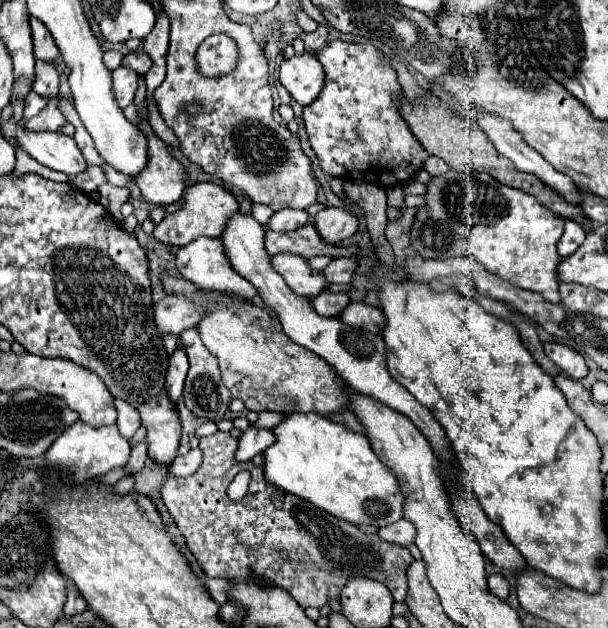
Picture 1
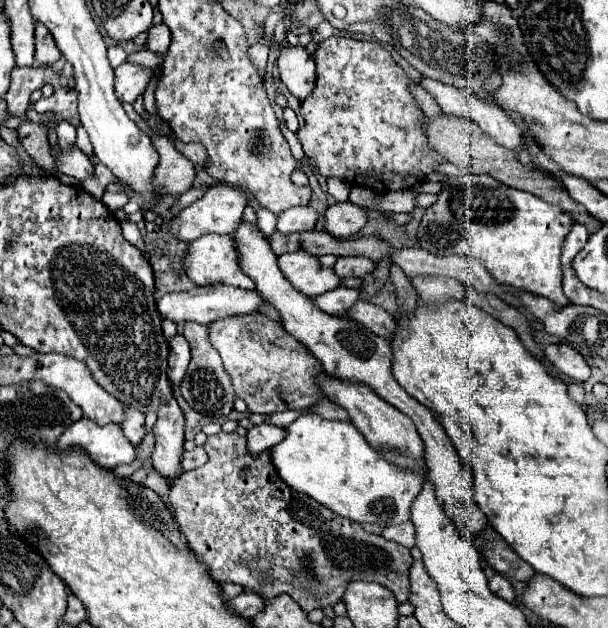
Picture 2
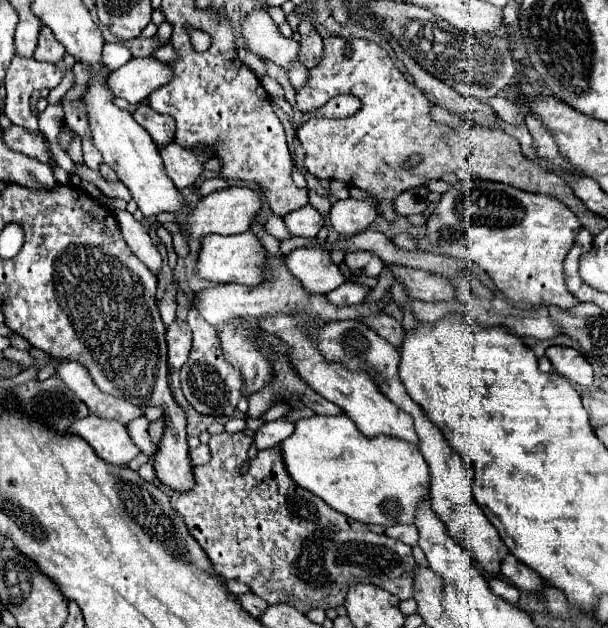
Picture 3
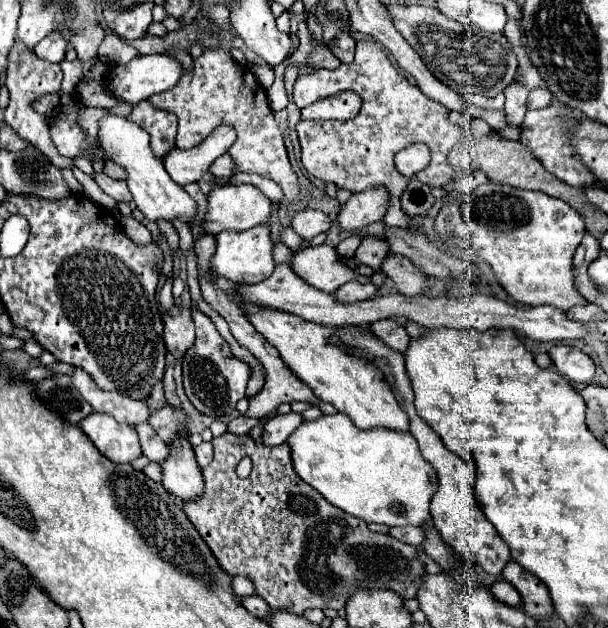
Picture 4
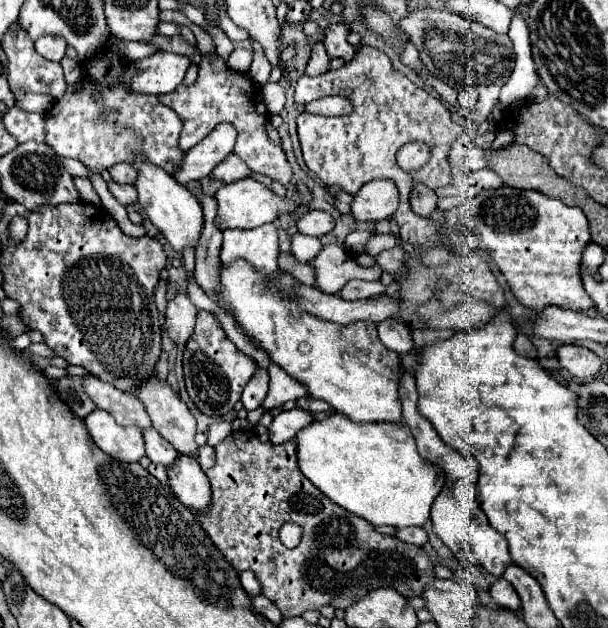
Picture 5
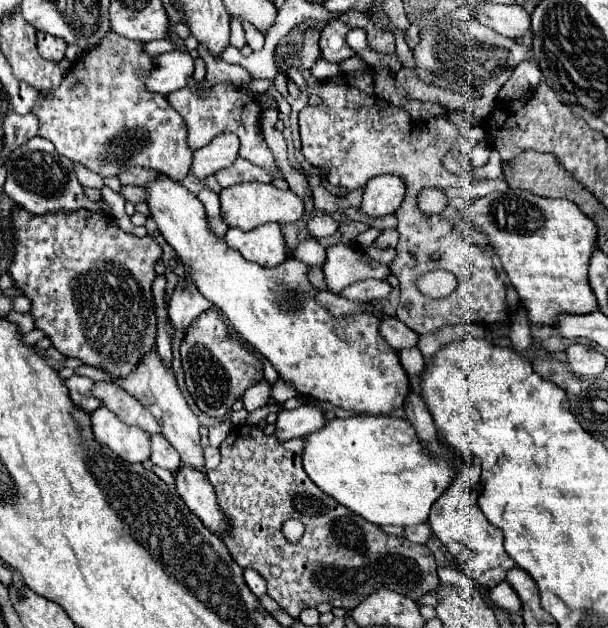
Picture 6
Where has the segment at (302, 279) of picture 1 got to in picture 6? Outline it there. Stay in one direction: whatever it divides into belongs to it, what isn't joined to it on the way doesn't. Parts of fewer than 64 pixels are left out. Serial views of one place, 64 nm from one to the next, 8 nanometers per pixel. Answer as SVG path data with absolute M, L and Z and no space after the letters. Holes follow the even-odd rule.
M336 244L326 252L328 260L324 264L324 276L330 292L342 292L342 288L366 278L386 280L392 274L386 264L372 260L366 252L358 250L358 246Z

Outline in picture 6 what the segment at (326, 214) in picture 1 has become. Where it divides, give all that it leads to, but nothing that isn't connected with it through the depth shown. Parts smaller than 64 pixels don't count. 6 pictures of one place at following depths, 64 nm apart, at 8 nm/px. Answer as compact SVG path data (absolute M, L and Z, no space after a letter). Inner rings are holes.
M382 174L366 184L362 212L368 216L394 214L406 196L406 184L400 176Z

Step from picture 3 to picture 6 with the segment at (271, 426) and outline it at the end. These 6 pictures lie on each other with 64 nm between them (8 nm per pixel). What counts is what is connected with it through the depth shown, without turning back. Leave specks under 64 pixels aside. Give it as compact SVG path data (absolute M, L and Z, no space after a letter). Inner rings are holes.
M302 404L294 410L282 410L276 420L276 438L290 440L290 438L304 438L320 428L326 426L324 410L316 404Z

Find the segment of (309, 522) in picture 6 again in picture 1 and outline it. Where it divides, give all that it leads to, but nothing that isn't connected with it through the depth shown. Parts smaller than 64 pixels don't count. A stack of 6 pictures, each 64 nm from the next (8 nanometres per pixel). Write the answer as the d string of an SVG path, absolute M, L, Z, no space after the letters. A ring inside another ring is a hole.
M216 432L212 436L204 436L200 440L200 450L204 452L202 466L186 478L168 476L162 486L162 498L180 534L186 538L190 552L194 554L198 566L210 578L226 578L226 580L256 580L266 586L280 586L290 592L296 600L336 600L340 590L352 576L364 576L370 580L378 580L392 592L396 602L404 602L408 584L406 584L406 568L414 558L410 558L408 548L384 542L378 534L364 534L356 524L344 522L304 498L288 494L284 490L274 488L264 478L264 464L256 466L252 460L238 462L236 460L238 438L230 432ZM240 470L250 472L250 488L240 502L230 500L226 494L230 482Z

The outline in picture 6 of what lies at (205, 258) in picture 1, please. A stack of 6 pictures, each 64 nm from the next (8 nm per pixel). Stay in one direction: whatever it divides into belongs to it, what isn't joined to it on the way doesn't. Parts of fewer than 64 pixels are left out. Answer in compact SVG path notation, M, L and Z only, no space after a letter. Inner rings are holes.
M262 224L260 228L248 232L230 228L226 240L228 246L242 252L248 262L272 268L286 260L286 240L280 224Z

